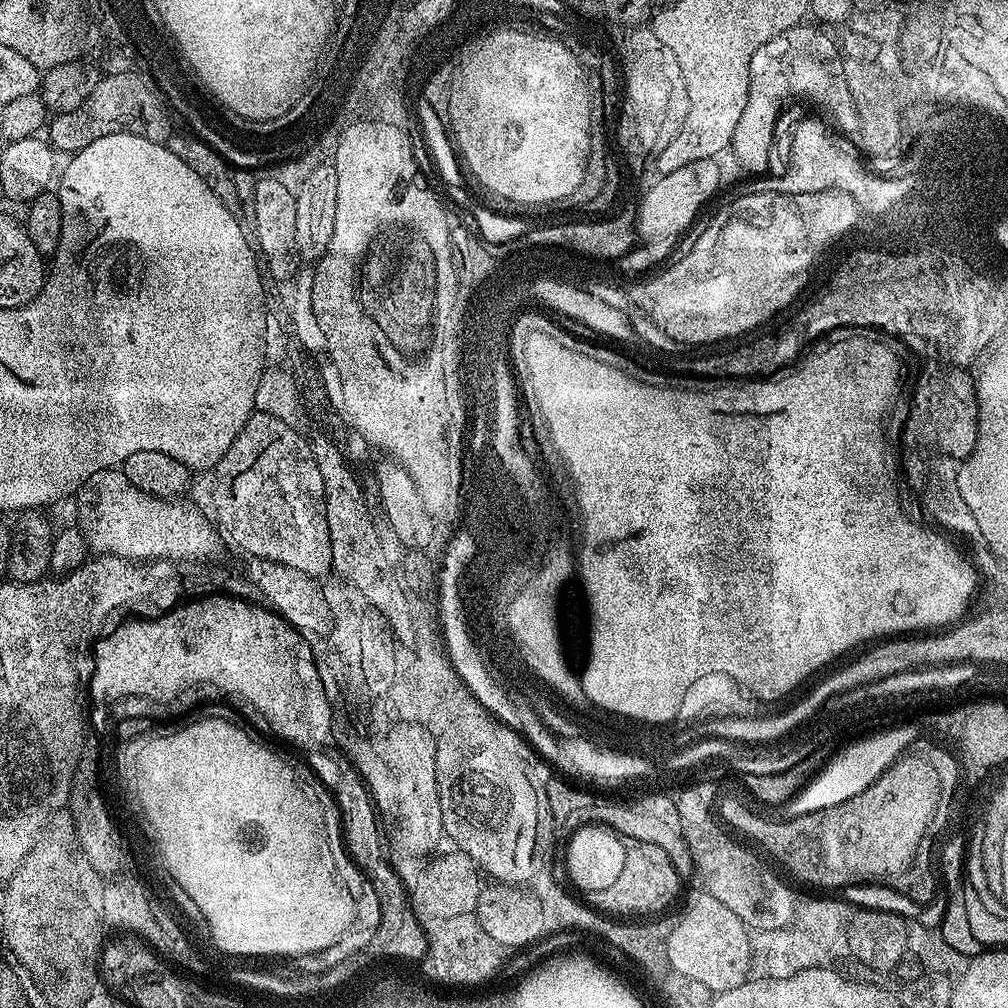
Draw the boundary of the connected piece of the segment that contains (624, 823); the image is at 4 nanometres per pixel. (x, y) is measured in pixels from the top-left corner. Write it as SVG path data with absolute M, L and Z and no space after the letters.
M644 794L641 796L641 800L632 800L629 804L623 804L620 800L612 801L611 798L598 802L598 808L594 806L594 810L598 810L598 826L612 829L624 840L651 842L653 846L662 846L662 850L666 850L666 854L670 857L670 862L674 862L674 870L678 870L681 878L688 878L691 872L697 871L698 860L695 855L692 857L686 825L679 817L675 800L665 795Z

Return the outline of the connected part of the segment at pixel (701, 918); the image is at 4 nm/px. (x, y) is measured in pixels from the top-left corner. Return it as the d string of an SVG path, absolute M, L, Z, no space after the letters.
M707 890L688 900L684 913L675 921L668 942L671 971L686 974L708 986L713 994L734 990L750 978L753 937L748 925Z

